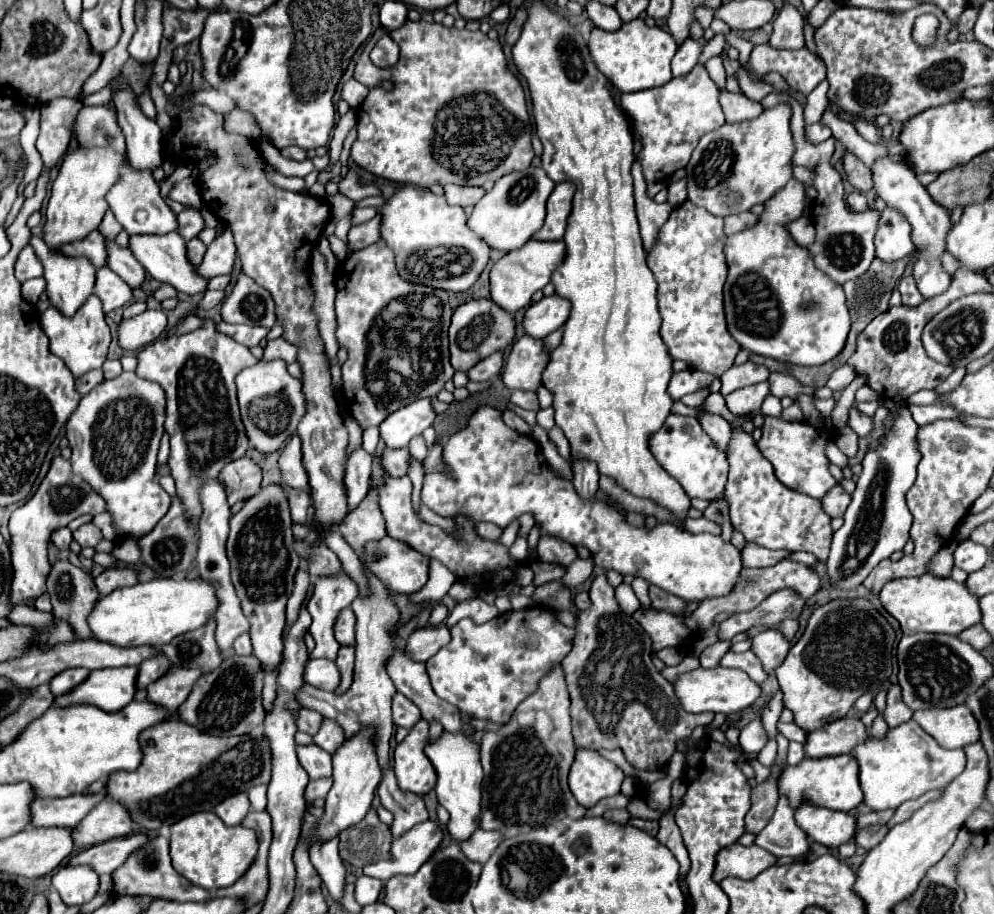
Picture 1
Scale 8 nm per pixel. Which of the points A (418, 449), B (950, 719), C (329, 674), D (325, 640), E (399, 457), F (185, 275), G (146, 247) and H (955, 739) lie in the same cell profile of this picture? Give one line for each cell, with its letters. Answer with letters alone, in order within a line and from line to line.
A
B H
C
D
E
F G

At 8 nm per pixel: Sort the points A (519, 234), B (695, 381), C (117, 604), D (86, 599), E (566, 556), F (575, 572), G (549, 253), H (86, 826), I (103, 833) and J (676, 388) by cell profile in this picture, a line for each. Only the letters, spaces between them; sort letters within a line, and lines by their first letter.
A
B J
C
D
E
F
G
H I

